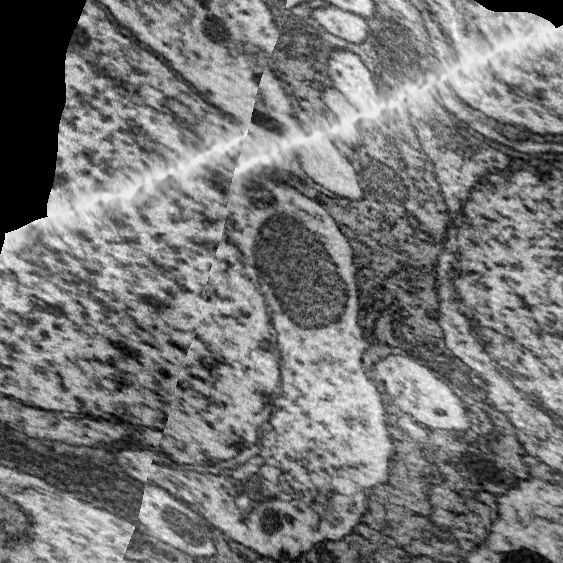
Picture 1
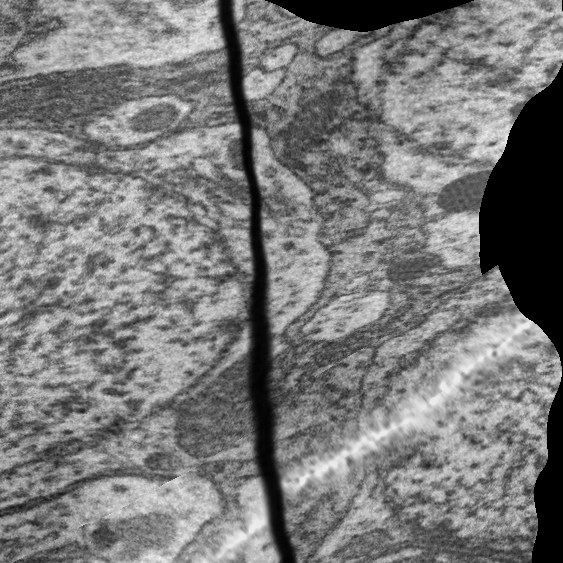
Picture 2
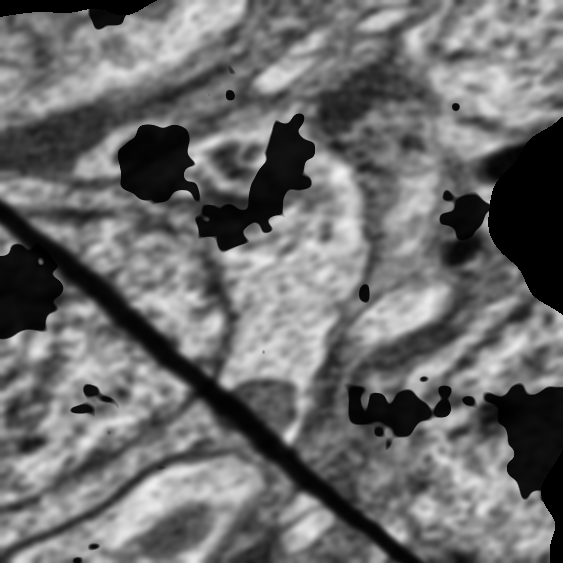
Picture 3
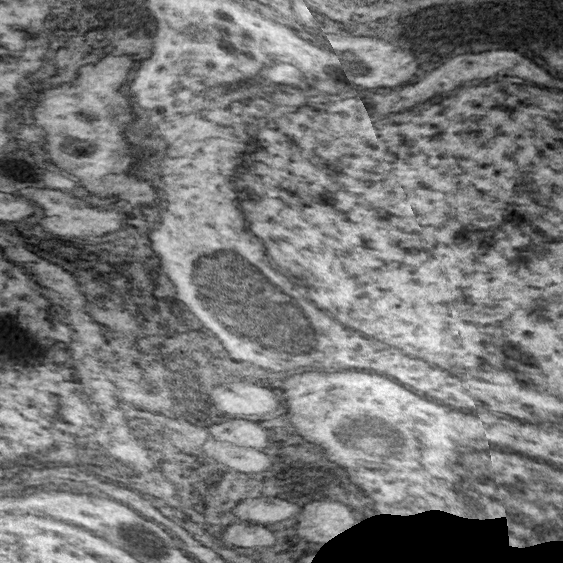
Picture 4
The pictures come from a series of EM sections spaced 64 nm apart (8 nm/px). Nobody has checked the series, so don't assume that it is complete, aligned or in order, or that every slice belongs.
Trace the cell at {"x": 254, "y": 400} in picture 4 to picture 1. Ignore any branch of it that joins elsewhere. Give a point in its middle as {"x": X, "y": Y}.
{"x": 324, "y": 164}

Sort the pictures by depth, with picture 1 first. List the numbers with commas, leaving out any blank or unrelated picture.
1, 2, 3, 4

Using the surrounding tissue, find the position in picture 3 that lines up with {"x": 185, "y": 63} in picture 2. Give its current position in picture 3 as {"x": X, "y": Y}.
{"x": 156, "y": 88}

